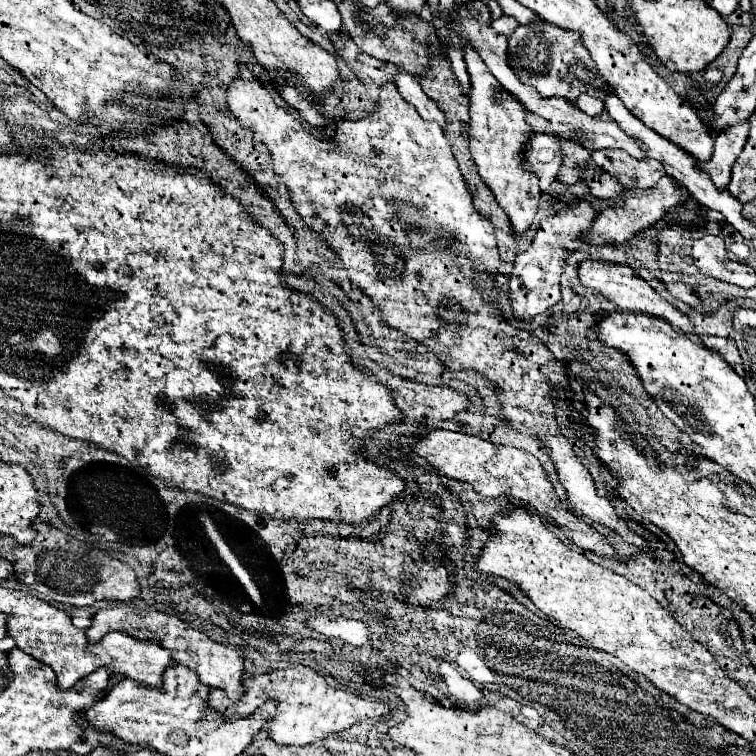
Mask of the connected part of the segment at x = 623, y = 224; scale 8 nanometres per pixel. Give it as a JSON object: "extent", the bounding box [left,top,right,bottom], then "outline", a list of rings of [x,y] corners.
{"extent":[588,176,688,246],"outline":[[[664,176],[654,188],[630,190],[630,192],[624,194],[624,206],[604,206],[598,212],[594,224],[588,232],[588,242],[590,242],[590,246],[606,246],[606,244],[618,246],[618,244],[624,244],[638,230],[644,230],[644,228],[652,226],[656,220],[660,220],[668,208],[676,206],[686,196],[688,196],[686,188],[680,188],[680,184],[672,176]]]}

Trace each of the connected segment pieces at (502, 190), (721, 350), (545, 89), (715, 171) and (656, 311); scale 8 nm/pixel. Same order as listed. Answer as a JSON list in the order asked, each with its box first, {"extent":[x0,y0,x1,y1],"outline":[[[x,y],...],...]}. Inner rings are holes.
[{"extent":[464,42,542,234],"outline":[[[468,42],[464,48],[464,62],[470,74],[470,82],[472,82],[470,130],[468,130],[472,160],[476,164],[480,178],[484,180],[484,184],[488,184],[490,192],[496,196],[496,202],[508,216],[512,230],[516,234],[524,234],[534,222],[540,196],[542,196],[536,176],[524,170],[522,150],[524,150],[524,142],[530,136],[528,124],[524,122],[524,114],[526,114],[524,106],[512,94],[500,90],[498,80],[492,78],[492,74],[488,72],[488,68],[484,66],[480,56]]]},{"extent":[698,336,746,379],"outline":[[[698,336],[698,340],[700,340],[700,344],[704,346],[704,348],[710,348],[710,350],[714,350],[714,352],[718,352],[736,372],[738,375],[744,379],[746,379],[746,372],[744,372],[742,358],[740,354],[738,354],[738,348],[732,344],[732,340],[728,340],[728,338],[714,338],[714,336]]]},{"extent":[508,20,610,102],"outline":[[[544,20],[518,26],[514,30],[514,34],[508,38],[508,64],[518,74],[520,82],[536,88],[540,96],[560,96],[576,102],[580,94],[590,94],[604,100],[606,92],[610,90],[608,82],[598,74],[596,64],[592,64],[588,50],[584,44],[580,44],[580,36],[576,36],[576,32],[564,32],[564,28],[556,28]],[[574,62],[582,62],[584,68],[590,70],[592,76],[586,82],[570,70]]]},{"extent":[700,122,750,192],"outline":[[[744,122],[744,124],[730,126],[726,132],[720,132],[714,140],[712,160],[700,164],[700,168],[710,174],[714,186],[720,192],[728,188],[732,164],[736,162],[736,156],[742,152],[742,148],[746,144],[748,130],[750,130],[750,122]]]},{"extent":[578,260,692,332],"outline":[[[586,260],[578,266],[578,276],[580,276],[580,282],[584,286],[590,286],[598,292],[602,292],[606,298],[610,298],[620,310],[626,310],[626,312],[644,312],[644,314],[650,314],[650,316],[656,316],[656,318],[662,318],[666,322],[670,322],[672,326],[680,328],[682,332],[692,332],[692,324],[688,320],[686,314],[678,312],[670,302],[662,300],[642,278],[638,278],[634,274],[632,268],[628,266],[616,266],[616,264],[606,264],[606,262],[592,262],[592,260]]]}]

